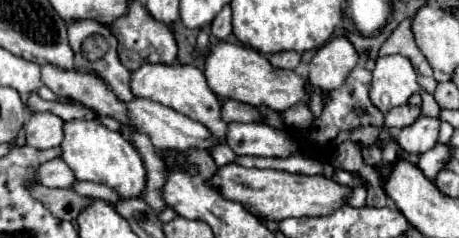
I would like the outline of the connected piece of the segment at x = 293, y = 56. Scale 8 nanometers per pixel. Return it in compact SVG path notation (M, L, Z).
M282 51L274 53L270 57L270 63L278 69L296 69L300 65L300 53L298 51Z

